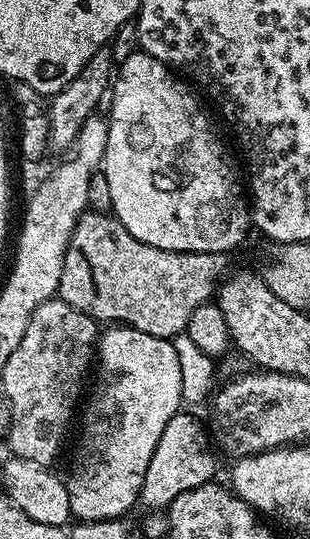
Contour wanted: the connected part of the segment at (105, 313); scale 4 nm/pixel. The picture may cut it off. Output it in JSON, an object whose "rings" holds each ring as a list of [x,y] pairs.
{"rings":[[[89,209],[77,221],[68,242],[58,295],[66,301],[66,305],[86,313],[91,319],[105,319],[108,325],[133,327],[159,339],[172,339],[187,332],[194,309],[215,296],[218,284],[229,270],[228,259],[227,254],[219,251],[167,251],[146,245],[130,234],[115,215]]]}

